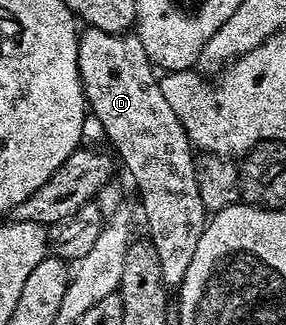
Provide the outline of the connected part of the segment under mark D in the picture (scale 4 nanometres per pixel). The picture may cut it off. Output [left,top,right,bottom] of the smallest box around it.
[78,28,206,288]

